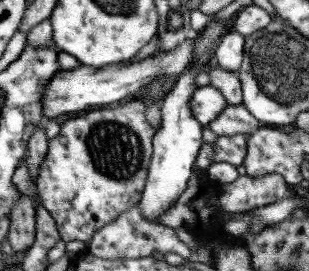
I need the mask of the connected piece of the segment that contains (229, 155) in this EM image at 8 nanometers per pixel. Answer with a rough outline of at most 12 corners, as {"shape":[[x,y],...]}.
{"shape":[[247,134],[217,136],[203,142],[194,166],[216,162],[243,165]]}

